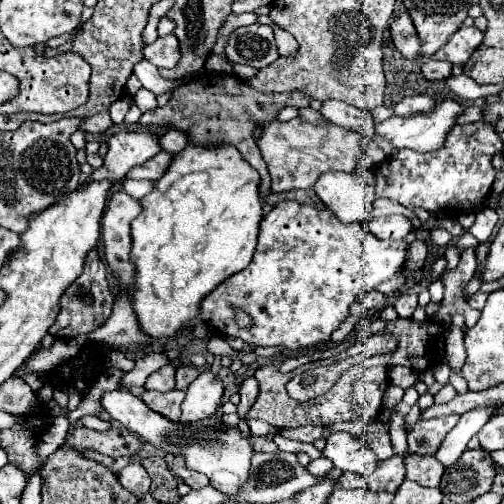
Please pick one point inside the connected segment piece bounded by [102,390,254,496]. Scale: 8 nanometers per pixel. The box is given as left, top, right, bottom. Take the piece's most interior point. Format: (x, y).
(222, 453)

